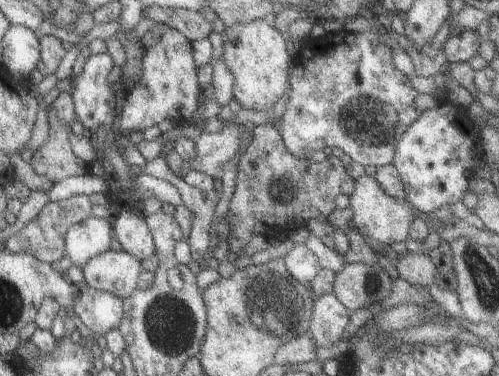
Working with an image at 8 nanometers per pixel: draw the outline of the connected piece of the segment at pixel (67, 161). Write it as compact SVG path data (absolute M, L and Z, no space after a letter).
M61 92L57 99L46 107L47 123L49 124L49 135L45 143L31 155L29 166L37 175L47 178L52 184L72 176L84 176L87 173L87 164L73 155L68 137L70 124L74 121L72 102L68 92Z

